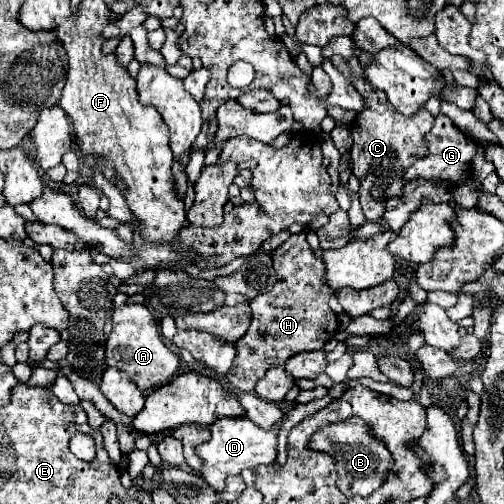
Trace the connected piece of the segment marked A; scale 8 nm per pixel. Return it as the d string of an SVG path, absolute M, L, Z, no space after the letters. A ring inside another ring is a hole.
M124 304L112 314L114 330L106 342L106 364L126 372L140 390L158 388L174 378L180 358L164 344L158 318L144 304Z

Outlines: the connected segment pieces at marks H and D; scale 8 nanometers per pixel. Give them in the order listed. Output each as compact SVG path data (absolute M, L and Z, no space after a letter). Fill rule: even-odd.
M294 234L278 246L272 264L278 280L270 292L252 300L252 324L236 342L236 358L226 376L228 382L242 392L254 390L268 368L282 366L298 352L324 348L324 344L338 332L336 314L328 306L328 298L334 292L324 284L324 262L308 246L306 234Z
M242 416L242 418L222 418L222 420L216 420L216 424L210 426L212 438L196 448L198 456L204 460L202 476L206 478L206 482L208 482L214 490L224 490L228 476L240 474L244 468L256 468L256 466L260 466L260 464L272 464L274 458L276 458L276 454L278 454L278 432L280 432L280 428L282 428L282 422L284 422L284 418L282 418L280 422L276 422L270 430L264 430L264 428L260 428L258 424L254 424L250 418L246 418L246 416Z

